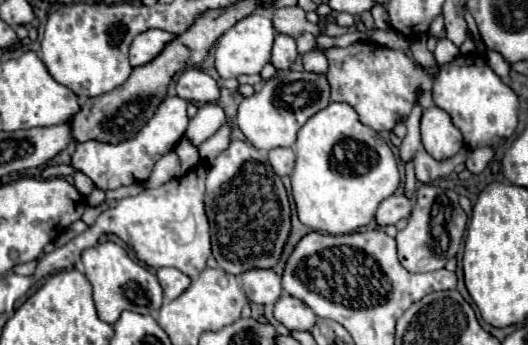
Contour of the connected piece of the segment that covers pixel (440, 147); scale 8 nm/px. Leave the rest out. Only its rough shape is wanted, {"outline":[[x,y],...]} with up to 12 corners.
{"outline":[[430,107],[420,119],[422,145],[434,159],[462,147],[450,115]]}

